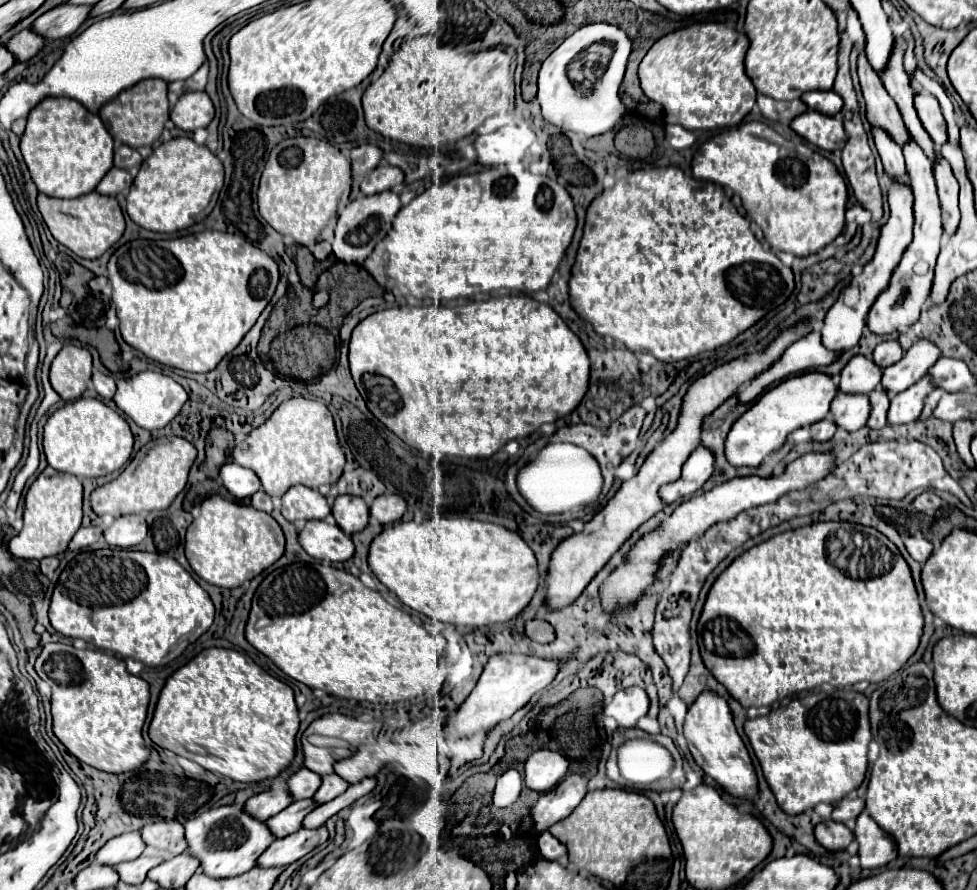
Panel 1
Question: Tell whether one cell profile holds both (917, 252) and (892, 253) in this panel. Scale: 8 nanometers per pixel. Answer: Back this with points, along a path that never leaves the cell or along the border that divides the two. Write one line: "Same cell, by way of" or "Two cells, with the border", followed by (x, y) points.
Two cells, with the border (874, 305), (878, 295), (888, 287), (892, 275), (900, 264), (906, 249), (912, 244), (914, 198)

